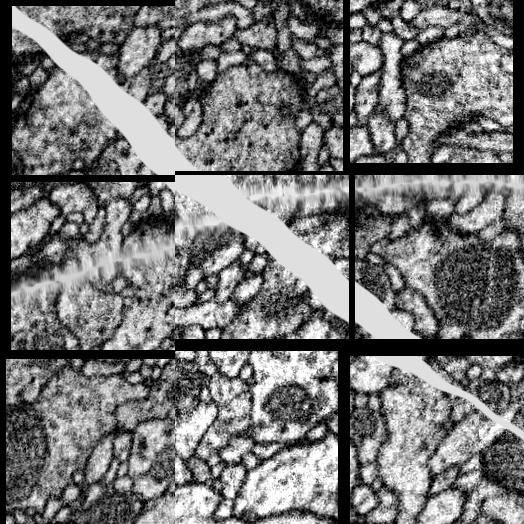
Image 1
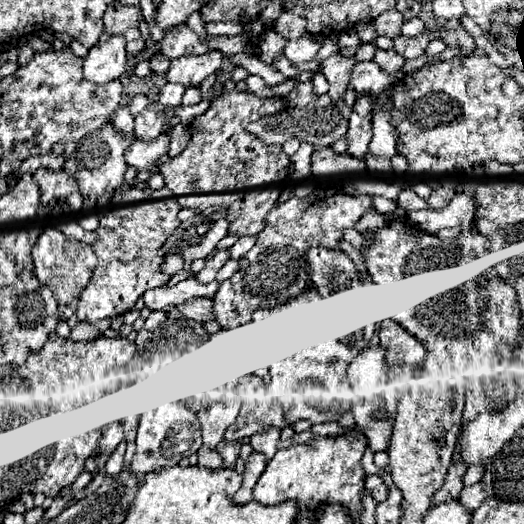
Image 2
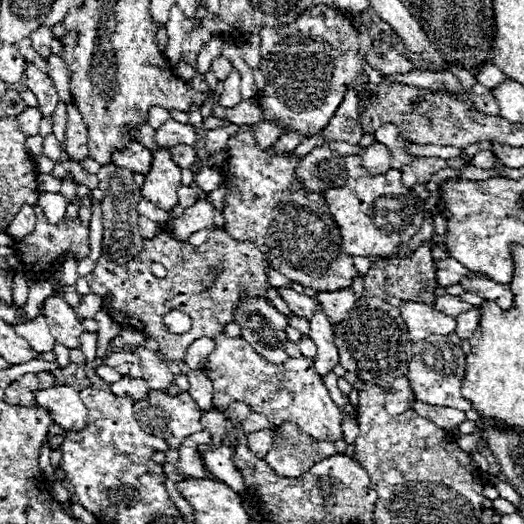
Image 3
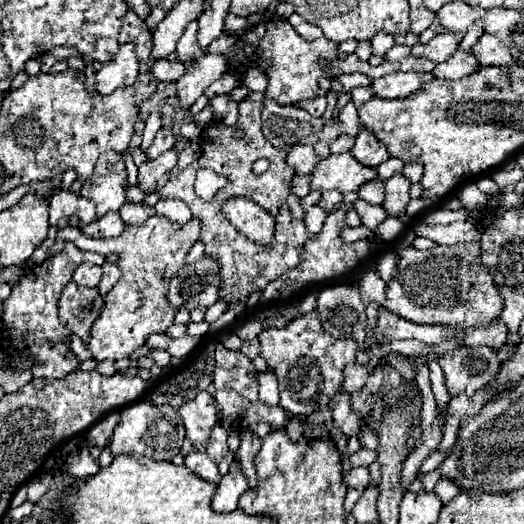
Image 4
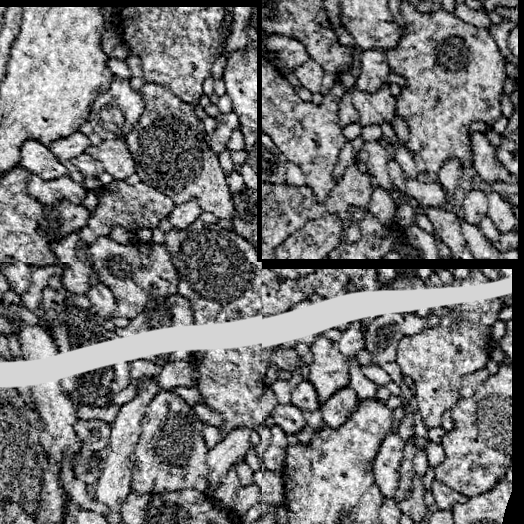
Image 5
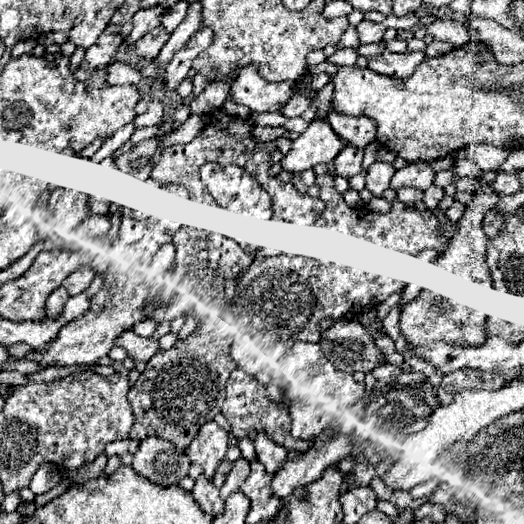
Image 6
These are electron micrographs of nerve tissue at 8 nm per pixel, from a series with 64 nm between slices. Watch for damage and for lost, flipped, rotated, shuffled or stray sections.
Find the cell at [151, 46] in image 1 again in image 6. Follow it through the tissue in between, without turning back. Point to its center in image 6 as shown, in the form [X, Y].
[99, 55]

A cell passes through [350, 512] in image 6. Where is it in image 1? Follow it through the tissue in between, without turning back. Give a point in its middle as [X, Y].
[363, 499]

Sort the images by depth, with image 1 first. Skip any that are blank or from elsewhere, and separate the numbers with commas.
1, 2, 3, 4, 5, 6

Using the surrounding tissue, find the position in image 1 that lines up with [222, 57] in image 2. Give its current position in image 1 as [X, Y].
[233, 28]

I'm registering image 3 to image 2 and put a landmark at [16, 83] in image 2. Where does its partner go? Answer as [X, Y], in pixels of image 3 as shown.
[89, 492]

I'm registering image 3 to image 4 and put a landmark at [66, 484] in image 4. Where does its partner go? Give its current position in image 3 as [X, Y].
[489, 455]

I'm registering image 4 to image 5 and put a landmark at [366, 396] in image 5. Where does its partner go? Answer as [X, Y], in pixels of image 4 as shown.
[348, 129]

